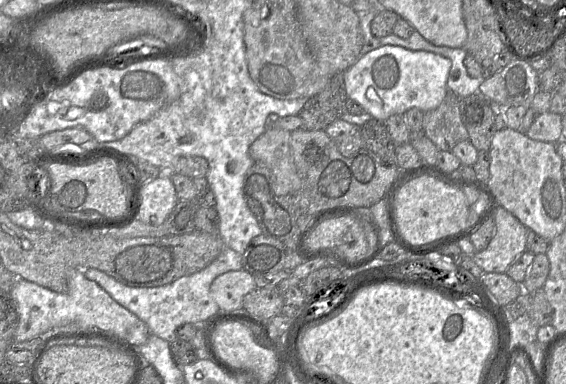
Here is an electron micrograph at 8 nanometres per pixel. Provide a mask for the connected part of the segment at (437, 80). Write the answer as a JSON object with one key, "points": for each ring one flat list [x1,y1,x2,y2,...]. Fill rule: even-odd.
{"points":[[383,45,361,56,344,72,345,88,350,99,358,102,367,113,380,121,386,121,395,114,405,114,411,108,427,112,437,108,445,98,448,92,447,79,451,64,450,59,436,53]]}

